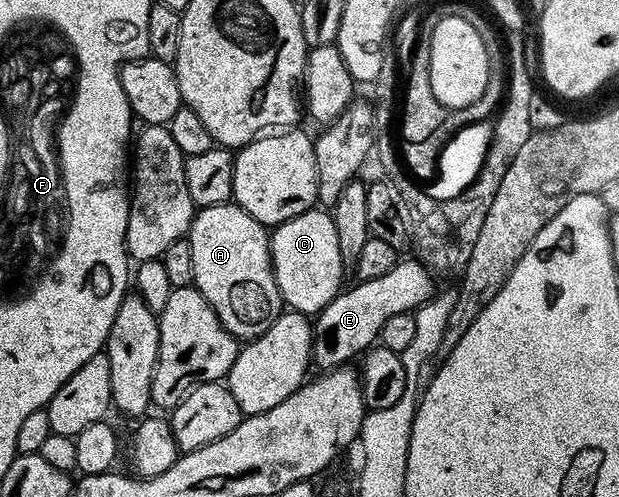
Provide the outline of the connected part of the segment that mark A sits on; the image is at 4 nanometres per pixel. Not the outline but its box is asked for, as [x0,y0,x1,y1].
[189,202,284,342]

